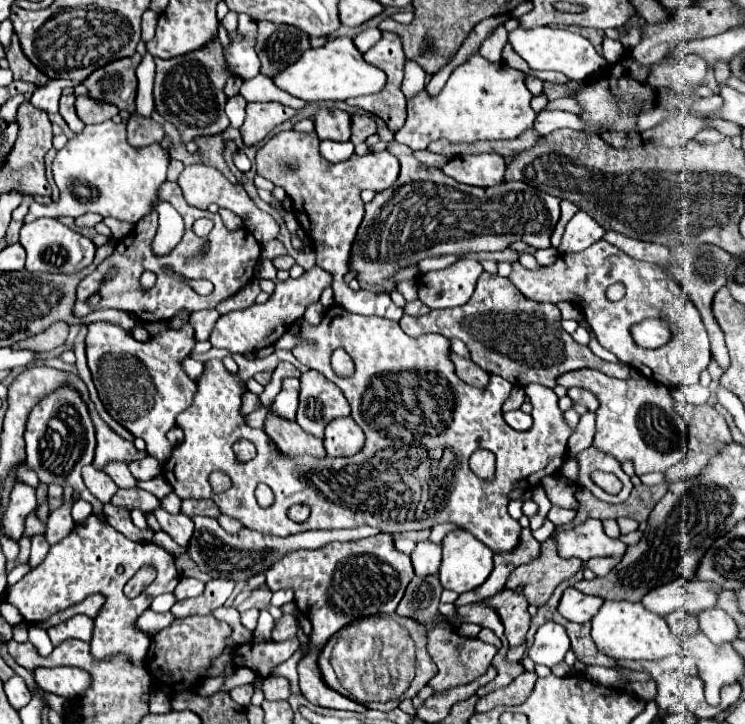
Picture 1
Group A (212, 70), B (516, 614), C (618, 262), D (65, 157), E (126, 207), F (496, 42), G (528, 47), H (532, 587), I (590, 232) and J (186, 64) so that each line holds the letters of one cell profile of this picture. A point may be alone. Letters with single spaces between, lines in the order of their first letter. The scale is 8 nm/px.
A J
B
C
D E
F
G
H
I

